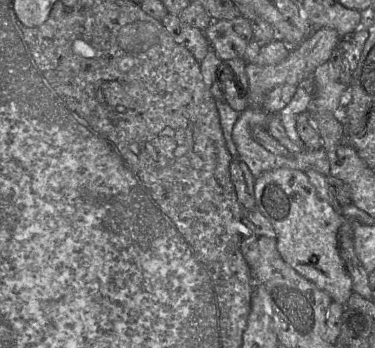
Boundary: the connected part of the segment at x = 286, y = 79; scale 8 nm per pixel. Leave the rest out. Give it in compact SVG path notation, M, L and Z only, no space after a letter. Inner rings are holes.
M322 28L312 32L298 47L290 50L288 56L276 65L256 65L247 63L246 73L249 81L247 94L248 106L253 110L263 110L265 97L277 86L290 84L299 86L308 78L312 78L316 68L327 63L334 49L340 44L341 38L333 29Z

